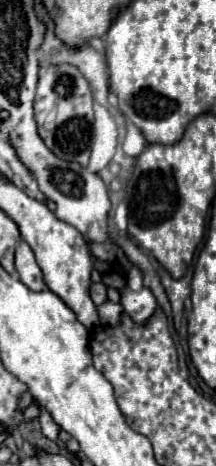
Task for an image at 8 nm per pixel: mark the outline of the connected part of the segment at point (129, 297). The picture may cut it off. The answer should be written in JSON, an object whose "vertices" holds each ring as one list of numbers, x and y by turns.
{"vertices":[[124,287,122,289,122,307,134,323,144,325,156,311,156,299,150,293,150,289,146,289,146,287,142,291,132,291,130,287]]}

